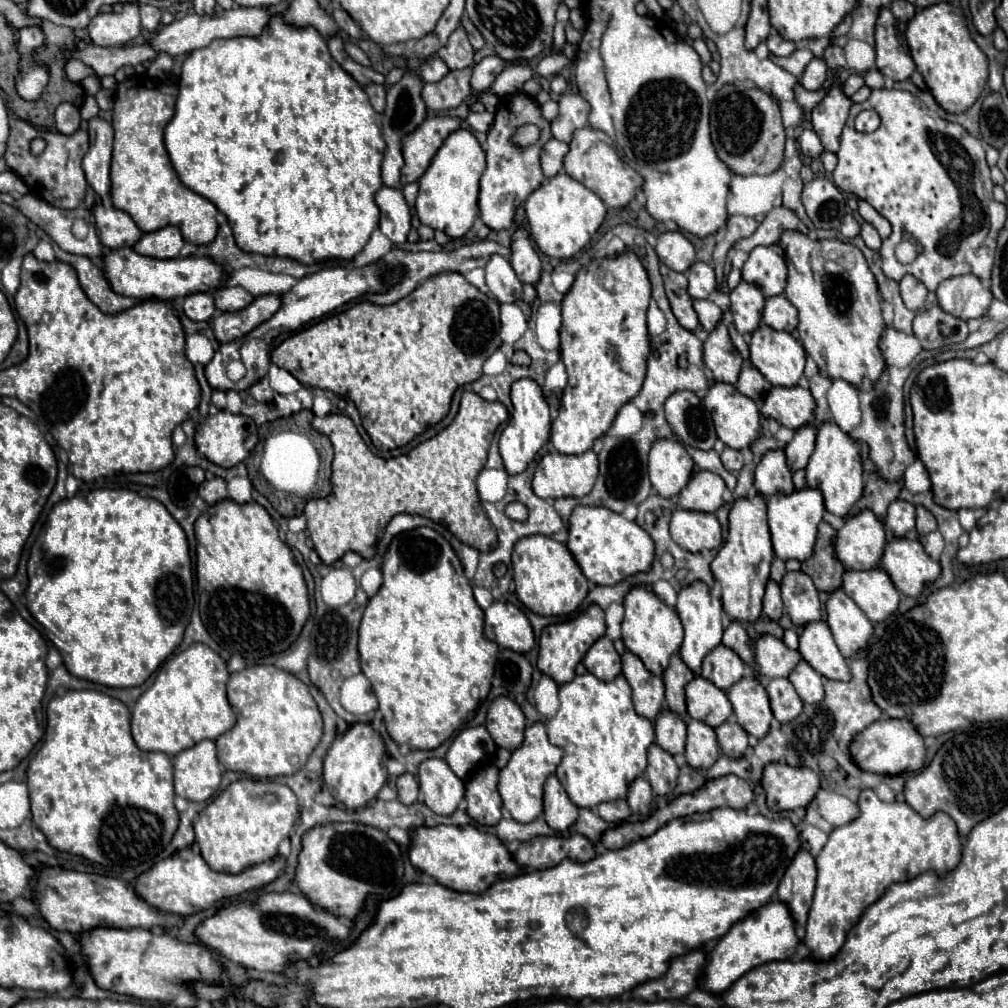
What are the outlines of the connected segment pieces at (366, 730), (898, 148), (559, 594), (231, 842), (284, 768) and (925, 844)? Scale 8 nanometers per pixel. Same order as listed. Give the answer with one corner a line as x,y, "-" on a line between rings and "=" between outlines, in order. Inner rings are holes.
354,723
344,735
338,735
324,757
324,785
332,797
350,807
358,809
376,799
388,773
384,767
384,741
368,723
=
874,89
868,101
852,105
850,117
842,133
842,145
836,155
838,155
838,165
834,169
834,183
842,191
856,193
860,199
868,201
892,225
892,235
882,243
882,249
880,249
882,263
884,263
882,269
886,277
900,281
906,273
910,273
916,279
920,279
928,291
934,291
938,283
944,281
946,277
956,277
966,273
974,273
980,279
990,279
997,238
1006,222
1007,209
1004,203
997,202
993,197
994,183
991,180
990,168
987,164
980,168
980,161
984,159
984,147
978,137
970,135
958,123
950,123
942,117
934,117
930,109
926,109
926,105
908,91
-
864,109
874,109
880,115
880,127
874,133
860,133
854,129
854,119
-
928,155
932,155
932,163
922,163
920,167
916,165
914,181
910,185
904,185
904,181
900,181
900,165
904,165
904,161
920,161
920,157
926,157
928,161
-
986,219
990,222
988,237
984,235
-
902,237
910,237
920,247
918,257
910,265
902,265
894,255
894,249
902,241
=
546,535
522,537
512,551
516,597
536,615
568,615
576,611
588,593
588,581
564,543
=
238,779
230,783
194,821
196,843
204,861
216,871
238,873
250,865
268,861
296,823
298,803
290,787
276,781
=
250,665
230,675
228,701
238,719
230,731
216,739
218,761
226,769
264,779
292,775
304,767
322,737
322,717
300,679
274,665
=
864,789
856,803
860,815
848,825
836,827
816,857
818,881
804,937
814,959
834,957
844,945
848,929
890,883
914,879
930,869
944,875
962,857
962,837
948,813
938,811
924,819
908,803
882,801
874,789

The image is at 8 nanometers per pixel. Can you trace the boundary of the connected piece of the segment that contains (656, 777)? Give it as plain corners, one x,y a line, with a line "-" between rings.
656,743
648,749
648,767
644,777
650,781
656,795
668,795
674,791
676,777
678,777
678,765
674,757
660,749

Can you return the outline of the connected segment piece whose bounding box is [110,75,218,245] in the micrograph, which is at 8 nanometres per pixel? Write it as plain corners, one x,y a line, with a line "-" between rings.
134,75
116,87
114,101
114,153
112,153
112,203
116,209
126,211
136,225
144,231
156,231
164,225
176,225
184,239
194,245
208,245
214,241
218,223
218,209
206,199
184,187
170,163
164,147
164,127
174,115
178,85
156,83
146,75

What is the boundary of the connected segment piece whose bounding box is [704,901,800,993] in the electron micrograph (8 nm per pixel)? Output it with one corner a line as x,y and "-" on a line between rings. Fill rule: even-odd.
770,901
752,913
748,913
744,919
734,923
730,931
720,937
720,941
714,945
714,949
708,953
708,963
704,969
706,977
706,991
710,993
722,993
730,989
730,985
740,979
750,969
778,961
778,959
790,959
796,953
796,947
800,945
800,939
796,935
796,921
782,901

